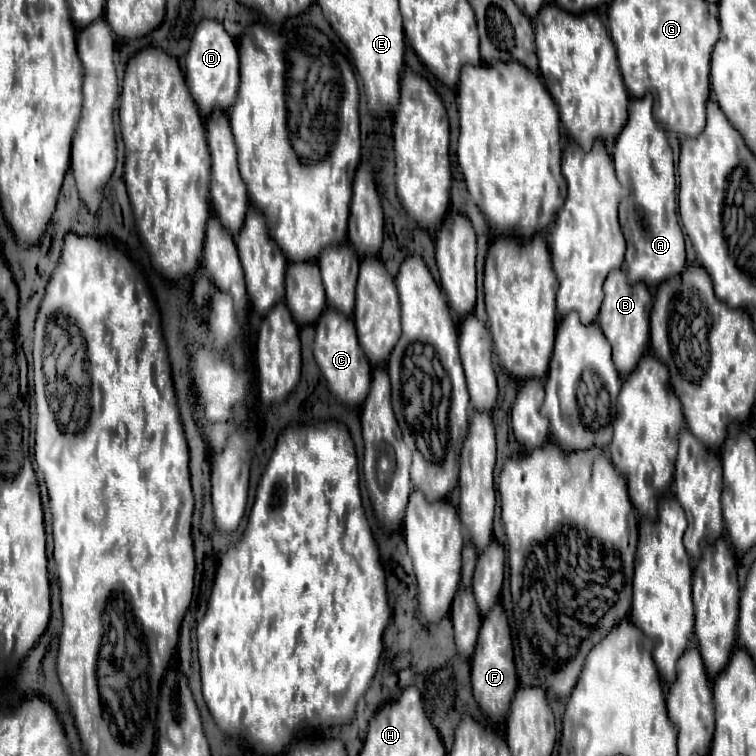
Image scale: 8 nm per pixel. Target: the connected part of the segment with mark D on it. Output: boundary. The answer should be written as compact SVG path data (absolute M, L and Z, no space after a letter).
M203 19L197 25L185 59L185 75L189 91L203 115L209 115L213 109L229 109L233 105L239 85L237 43L217 19Z

